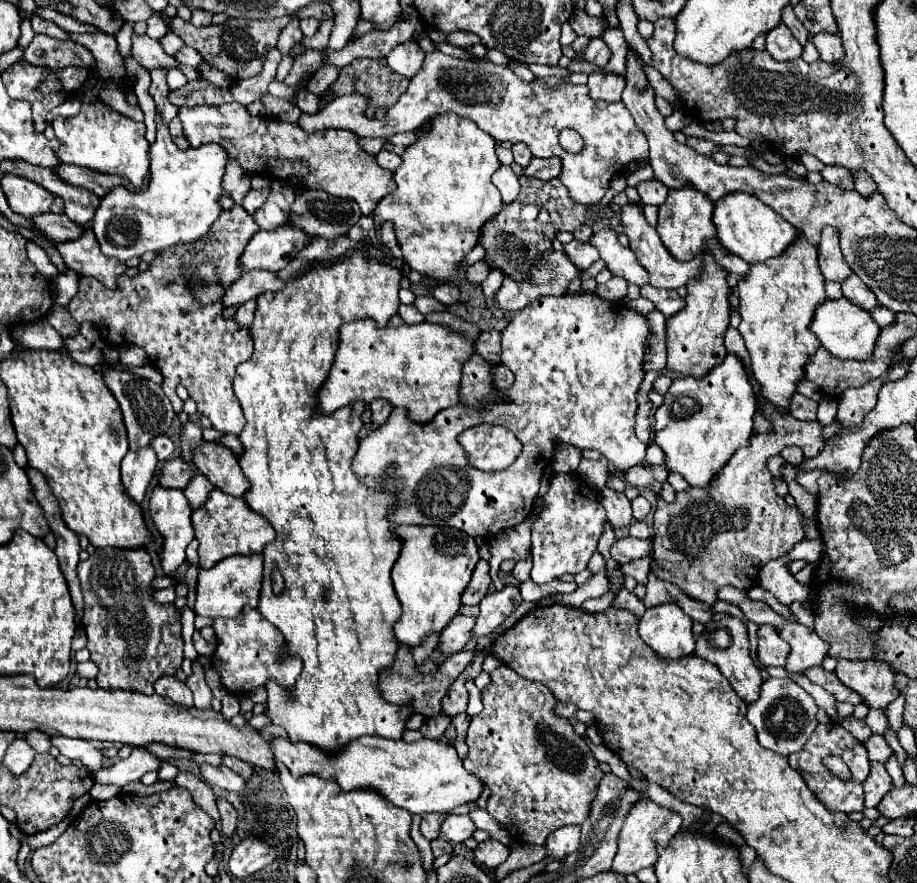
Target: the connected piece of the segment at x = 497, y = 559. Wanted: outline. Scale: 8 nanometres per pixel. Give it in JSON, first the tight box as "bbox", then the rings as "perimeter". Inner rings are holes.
{"bbox":[490,507,538,591],"perimeter":[[[536,507],[532,509],[530,517],[526,521],[522,521],[522,525],[516,525],[514,529],[504,529],[502,533],[498,533],[498,537],[494,537],[490,541],[490,575],[496,590],[500,591],[504,588],[504,583],[499,581],[498,573],[500,563],[504,559],[512,559],[512,561],[522,561],[528,559],[530,555],[530,531],[532,525],[536,521],[538,511]]]}

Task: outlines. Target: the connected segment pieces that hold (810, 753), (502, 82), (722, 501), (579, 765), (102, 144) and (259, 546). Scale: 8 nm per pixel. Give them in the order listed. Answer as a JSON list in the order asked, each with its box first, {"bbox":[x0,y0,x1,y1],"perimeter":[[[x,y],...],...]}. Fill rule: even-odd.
[{"bbox":[788,721,870,813],"perimeter":[[[830,721],[830,723],[818,723],[818,729],[814,729],[810,741],[806,741],[806,745],[798,751],[792,753],[788,757],[788,763],[792,769],[796,769],[806,785],[814,791],[814,795],[828,807],[834,811],[844,811],[844,813],[852,813],[852,811],[862,811],[864,809],[864,789],[862,789],[862,781],[868,777],[870,773],[870,761],[866,757],[866,747],[852,737],[840,723]],[[828,755],[838,755],[842,757],[842,761],[848,765],[852,777],[848,781],[842,781],[840,777],[836,777],[834,773],[830,773],[830,769],[826,769],[826,765],[822,763],[822,757]]]},{"bbox":[298,51,648,205],"perimeter":[[[440,51],[426,53],[422,69],[410,79],[410,85],[408,85],[406,93],[402,93],[398,103],[388,109],[384,119],[370,119],[370,117],[366,117],[366,103],[364,103],[364,99],[356,97],[356,93],[350,93],[350,95],[342,95],[342,97],[334,99],[332,103],[328,103],[316,115],[302,113],[300,119],[298,119],[298,125],[306,133],[320,133],[320,131],[326,131],[326,129],[348,129],[348,131],[356,133],[358,137],[386,137],[386,135],[394,135],[394,133],[414,131],[418,125],[422,125],[430,117],[446,113],[446,111],[454,111],[460,117],[466,117],[466,119],[474,121],[480,129],[490,133],[498,143],[502,143],[502,141],[524,143],[524,145],[528,145],[532,155],[540,157],[540,159],[558,157],[562,161],[562,173],[560,173],[558,179],[562,181],[562,185],[566,185],[566,189],[570,193],[570,199],[574,199],[574,203],[580,203],[580,205],[594,205],[594,203],[598,203],[606,195],[606,191],[610,187],[610,181],[614,177],[622,175],[630,161],[644,159],[646,153],[648,153],[646,135],[638,129],[638,125],[634,123],[630,111],[622,103],[592,101],[588,97],[588,87],[586,85],[562,83],[560,87],[548,89],[548,87],[542,85],[540,79],[524,81],[518,75],[514,75],[508,65],[494,65],[486,57],[484,59],[458,59],[458,57],[444,55]],[[564,127],[570,127],[570,129],[574,129],[574,131],[578,131],[582,135],[582,139],[586,143],[582,153],[572,155],[572,153],[568,153],[568,151],[564,151],[560,147],[558,135],[560,135],[560,131]]]},{"bbox":[652,403,824,605],"perimeter":[[[766,403],[762,413],[774,425],[770,435],[750,437],[748,449],[738,449],[722,467],[714,489],[688,489],[676,495],[674,503],[658,499],[654,511],[654,551],[652,573],[674,583],[688,597],[712,605],[716,591],[724,585],[748,591],[758,585],[760,569],[806,539],[804,515],[776,495],[766,459],[778,455],[788,445],[798,445],[804,457],[814,457],[824,447],[818,421],[798,421],[792,415],[780,415]]]},{"bbox":[464,665,604,845],"perimeter":[[[500,665],[500,667],[492,673],[492,683],[488,685],[488,689],[482,691],[482,703],[484,703],[484,711],[472,717],[470,729],[468,729],[468,735],[466,735],[466,743],[468,743],[470,751],[468,751],[466,759],[464,759],[464,767],[466,767],[472,775],[476,775],[476,777],[490,789],[490,797],[488,797],[488,805],[486,805],[488,813],[490,813],[498,823],[502,823],[502,825],[508,829],[508,833],[512,835],[512,839],[518,841],[518,843],[544,845],[546,837],[548,837],[552,831],[556,831],[556,829],[560,829],[560,827],[564,827],[564,825],[582,825],[582,821],[586,821],[586,817],[590,815],[590,801],[594,801],[598,783],[600,783],[600,779],[604,777],[604,773],[602,773],[598,761],[594,759],[592,751],[590,751],[588,745],[584,743],[584,739],[574,733],[570,721],[568,721],[568,719],[562,721],[558,715],[554,715],[554,705],[556,705],[554,693],[552,693],[550,689],[546,689],[546,685],[542,685],[542,683],[532,683],[532,681],[520,677],[514,669],[510,669],[510,667],[506,667],[506,665]]]},{"bbox":[52,77,150,187],"perimeter":[[[90,77],[87,82],[83,91],[87,91],[90,97],[81,97],[80,113],[68,119],[58,117],[52,121],[54,133],[62,141],[62,147],[58,149],[58,157],[64,163],[82,165],[88,169],[96,169],[100,173],[118,173],[126,177],[134,187],[140,187],[150,167],[148,141],[144,139],[146,133],[144,123],[124,117],[104,103],[93,103],[94,98],[99,95],[103,80]]]},{"bbox":[192,489,276,569],"perimeter":[[[214,489],[208,501],[192,513],[192,527],[198,539],[198,557],[200,569],[210,569],[218,561],[232,557],[232,555],[252,555],[262,553],[264,545],[272,543],[276,537],[274,527],[258,513],[254,513],[244,499],[226,495]]]}]

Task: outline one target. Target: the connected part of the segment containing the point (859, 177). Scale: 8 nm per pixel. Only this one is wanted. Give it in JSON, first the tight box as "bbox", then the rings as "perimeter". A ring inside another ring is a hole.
{"bbox":[854,171,876,197],"perimeter":[[[858,171],[854,175],[854,183],[856,183],[856,191],[862,195],[862,197],[870,197],[874,191],[876,191],[876,183],[868,177],[866,171]]]}

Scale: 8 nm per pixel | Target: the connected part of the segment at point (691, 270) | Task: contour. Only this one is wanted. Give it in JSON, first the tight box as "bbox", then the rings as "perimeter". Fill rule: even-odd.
{"bbox":[620,203,702,289],"perimeter":[[[628,203],[628,205],[622,209],[622,213],[620,213],[620,223],[622,223],[624,233],[626,233],[628,239],[630,239],[630,249],[636,253],[640,265],[650,273],[650,285],[662,287],[662,289],[678,289],[678,287],[684,287],[690,279],[698,277],[700,267],[702,267],[702,253],[696,255],[692,261],[686,261],[686,263],[676,261],[676,259],[668,253],[668,249],[662,245],[662,241],[660,241],[656,229],[652,229],[652,227],[646,223],[644,213],[642,213],[642,207]]]}

